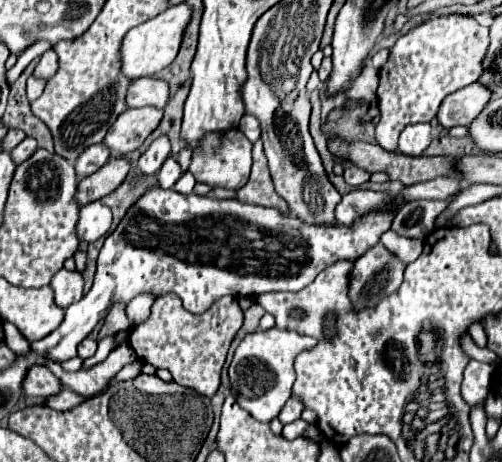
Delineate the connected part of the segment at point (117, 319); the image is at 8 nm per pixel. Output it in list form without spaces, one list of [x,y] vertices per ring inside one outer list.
[[[114,306],[114,310],[110,310],[110,314],[106,316],[98,338],[102,340],[106,336],[114,336],[118,330],[126,330],[126,328],[130,328],[130,324],[128,324],[128,318],[124,314],[124,306]]]

